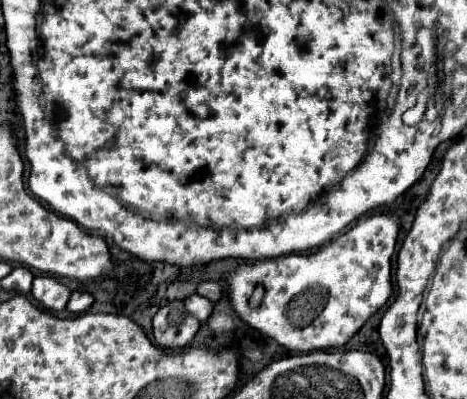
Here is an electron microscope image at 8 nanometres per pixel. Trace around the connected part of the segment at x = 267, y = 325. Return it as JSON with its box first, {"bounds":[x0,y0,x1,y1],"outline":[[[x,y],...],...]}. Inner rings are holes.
{"bounds":[230,215,398,353],"outline":[[[370,215],[314,253],[240,265],[230,277],[230,303],[250,327],[290,351],[308,353],[340,347],[388,301],[392,293],[390,257],[398,231],[398,217]],[[258,283],[264,287],[264,297],[260,303],[252,303]]]}

